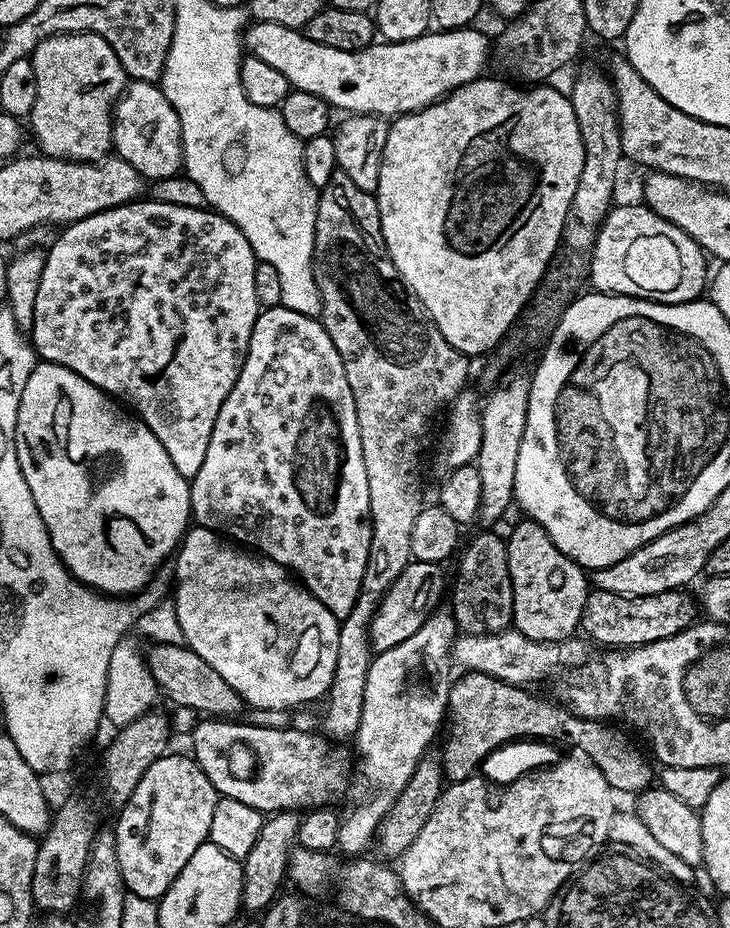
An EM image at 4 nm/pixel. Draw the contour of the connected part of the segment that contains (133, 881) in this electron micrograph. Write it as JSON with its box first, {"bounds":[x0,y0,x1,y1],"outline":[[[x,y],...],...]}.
{"bounds":[114,755,218,901],"outline":[[[172,755],[158,757],[150,770],[142,774],[134,794],[119,809],[120,817],[114,825],[125,889],[147,900],[159,901],[174,878],[178,878],[182,866],[194,858],[194,850],[206,843],[218,799],[210,778],[206,778],[191,755]]]}

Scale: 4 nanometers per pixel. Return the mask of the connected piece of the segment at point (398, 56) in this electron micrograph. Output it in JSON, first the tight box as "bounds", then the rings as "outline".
{"bounds":[242,22,490,118],"outline":[[[252,22],[247,25],[242,36],[242,44],[253,56],[262,58],[274,70],[279,70],[288,79],[289,85],[297,92],[318,94],[333,109],[341,108],[344,114],[361,116],[383,116],[395,118],[407,112],[417,112],[433,102],[485,75],[484,67],[490,64],[490,40],[487,40],[476,26],[429,30],[412,41],[373,42],[362,50],[334,50],[331,46],[321,46],[310,42],[303,31],[290,26],[278,26],[274,22]]]}

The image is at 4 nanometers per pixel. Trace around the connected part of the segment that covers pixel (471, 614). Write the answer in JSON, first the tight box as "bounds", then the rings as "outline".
{"bounds":[450,530,512,636],"outline":[[[480,530],[476,537],[459,553],[460,565],[456,568],[456,585],[451,585],[452,604],[450,611],[456,620],[457,629],[469,636],[482,634],[498,634],[505,632],[512,624],[512,579],[510,578],[510,562],[508,561],[508,546],[503,535],[492,532],[496,530]]]}

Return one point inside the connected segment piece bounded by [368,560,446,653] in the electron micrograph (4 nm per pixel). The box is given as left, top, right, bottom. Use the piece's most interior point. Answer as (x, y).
(414, 595)

